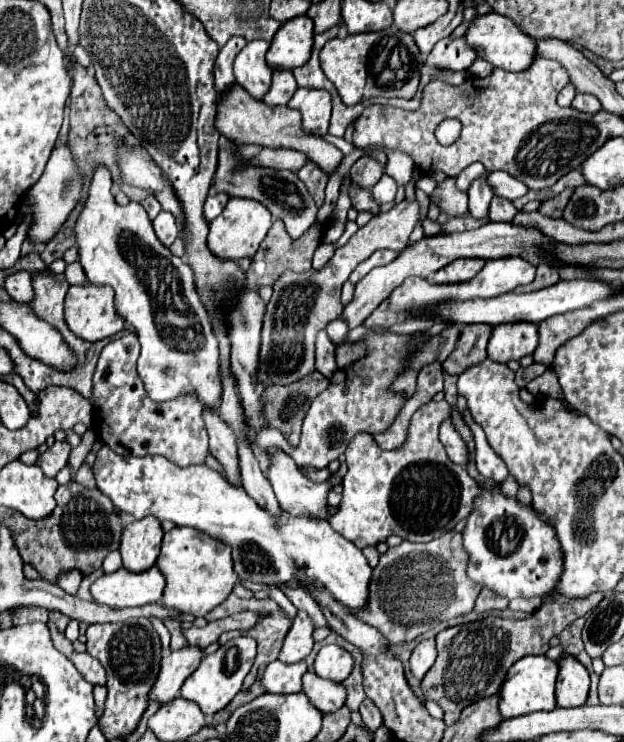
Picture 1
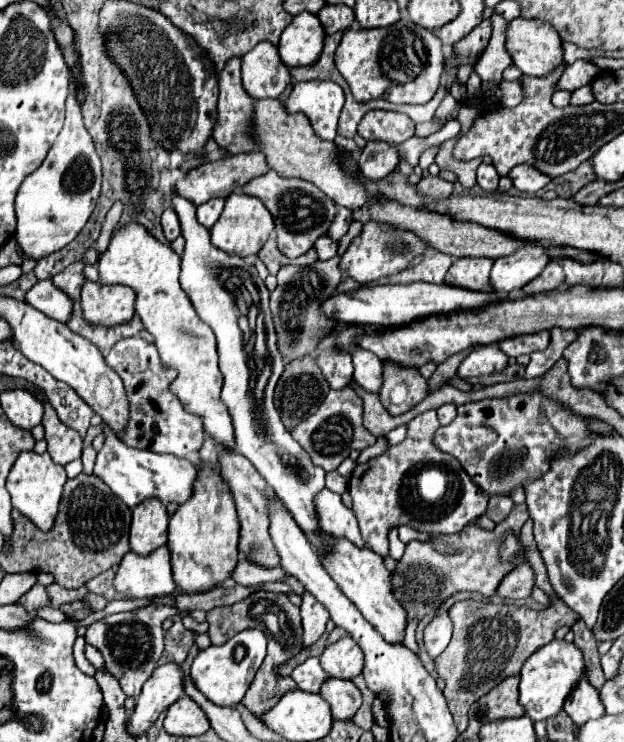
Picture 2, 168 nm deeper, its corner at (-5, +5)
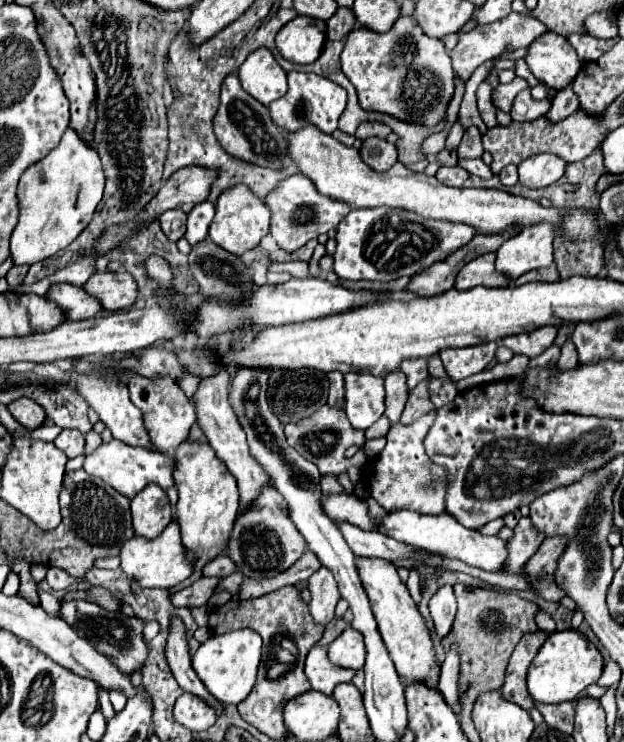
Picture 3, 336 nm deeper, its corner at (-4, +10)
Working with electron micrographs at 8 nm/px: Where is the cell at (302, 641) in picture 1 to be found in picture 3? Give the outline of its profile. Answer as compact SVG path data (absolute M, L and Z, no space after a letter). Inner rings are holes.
M319 568L309 578L309 592L311 592L309 610L313 620L323 626L329 624L335 618L335 606L341 596L335 578L331 576L331 572L327 572L327 568Z

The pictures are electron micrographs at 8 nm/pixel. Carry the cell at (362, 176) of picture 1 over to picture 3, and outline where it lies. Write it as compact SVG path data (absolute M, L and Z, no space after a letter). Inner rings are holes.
M367 138L361 146L361 156L377 172L385 172L397 162L397 148L383 138Z

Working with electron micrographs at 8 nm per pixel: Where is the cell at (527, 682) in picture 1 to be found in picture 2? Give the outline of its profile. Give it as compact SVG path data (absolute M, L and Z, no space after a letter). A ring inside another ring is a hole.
M554 639L552 643L544 645L540 651L532 653L524 661L522 671L520 671L518 701L532 721L544 721L548 717L554 717L562 711L564 699L576 687L576 683L580 681L582 675L584 675L584 659L582 659L580 649L574 643Z

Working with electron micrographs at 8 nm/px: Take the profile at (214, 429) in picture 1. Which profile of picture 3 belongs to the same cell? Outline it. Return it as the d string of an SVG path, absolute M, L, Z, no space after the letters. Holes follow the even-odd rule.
M267 486L259 494L259 500L255 500L247 512L237 516L229 540L229 556L231 560L235 560L235 566L243 576L261 580L277 576L279 572L291 568L291 564L295 564L295 560L303 556L305 546L307 542L291 522L291 516L287 512L287 502L273 486Z

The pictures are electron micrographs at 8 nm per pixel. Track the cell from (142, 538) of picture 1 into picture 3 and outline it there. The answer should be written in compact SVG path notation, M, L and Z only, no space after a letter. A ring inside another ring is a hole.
M147 484L147 488L143 488L131 500L131 514L135 534L147 536L149 540L159 536L159 532L163 532L165 526L173 520L169 498L157 484Z

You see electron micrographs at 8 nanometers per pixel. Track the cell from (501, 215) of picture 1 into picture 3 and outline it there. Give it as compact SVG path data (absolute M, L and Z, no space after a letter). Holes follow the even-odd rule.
M507 164L507 168L503 168L499 172L499 178L501 178L501 184L503 186L513 186L517 184L517 166L515 164Z

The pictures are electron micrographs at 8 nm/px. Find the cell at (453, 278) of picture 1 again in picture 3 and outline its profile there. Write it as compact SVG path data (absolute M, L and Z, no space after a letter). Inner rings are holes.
M485 254L469 264L459 272L455 288L457 290L471 290L475 286L489 286L489 288L503 288L509 286L509 278L495 268L495 254Z

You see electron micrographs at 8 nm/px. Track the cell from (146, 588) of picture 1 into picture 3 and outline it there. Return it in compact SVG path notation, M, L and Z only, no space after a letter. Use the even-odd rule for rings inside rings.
M171 522L157 538L147 540L143 536L133 536L121 548L121 568L127 576L135 578L143 588L171 588L181 584L193 574L191 560L183 552L183 542L179 536L179 524Z

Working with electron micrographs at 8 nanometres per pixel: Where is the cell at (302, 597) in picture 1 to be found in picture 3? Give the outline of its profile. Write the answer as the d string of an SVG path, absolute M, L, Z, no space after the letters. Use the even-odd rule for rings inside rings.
M217 556L215 560L211 560L211 564L207 564L203 568L203 576L219 576L225 578L229 574L235 572L235 564L229 556Z

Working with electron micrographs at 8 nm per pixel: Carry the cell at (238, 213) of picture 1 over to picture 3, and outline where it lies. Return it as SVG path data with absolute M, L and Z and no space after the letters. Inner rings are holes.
M237 184L229 190L223 190L221 196L215 202L215 218L209 226L209 238L219 244L223 250L241 256L247 250L253 250L259 240L269 232L269 208L267 204L257 198L251 188L247 188L245 184Z

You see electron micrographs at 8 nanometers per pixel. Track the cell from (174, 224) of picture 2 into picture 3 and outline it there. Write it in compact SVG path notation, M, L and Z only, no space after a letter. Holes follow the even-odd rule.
M169 210L169 212L163 212L161 218L161 228L163 228L163 234L177 242L179 238L183 238L185 234L185 224L187 224L187 214L185 212L179 212L179 210Z

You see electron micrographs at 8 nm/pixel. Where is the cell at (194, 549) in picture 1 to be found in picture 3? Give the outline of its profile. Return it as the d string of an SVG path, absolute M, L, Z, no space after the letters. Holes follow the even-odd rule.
M185 440L173 456L173 478L179 492L177 516L181 526L181 538L187 548L187 556L195 558L195 570L201 570L211 558L219 556L229 542L231 528L239 510L239 492L235 476L225 468L225 464L215 456L213 448L203 442Z

